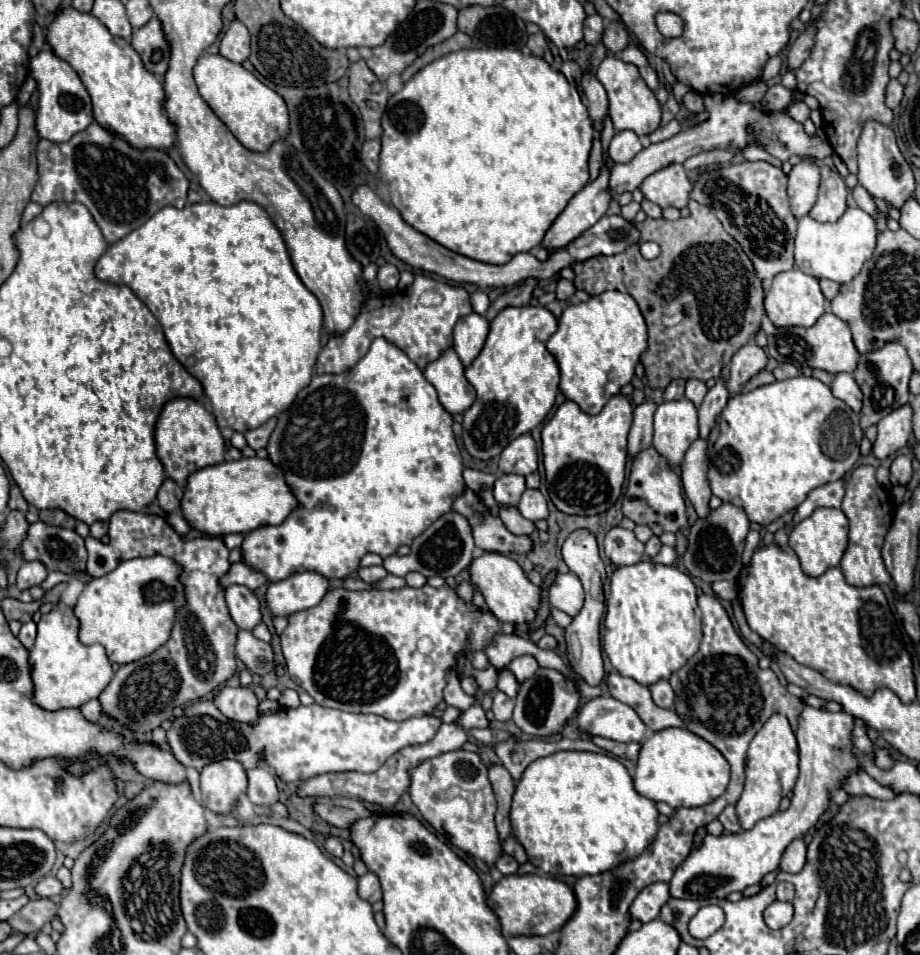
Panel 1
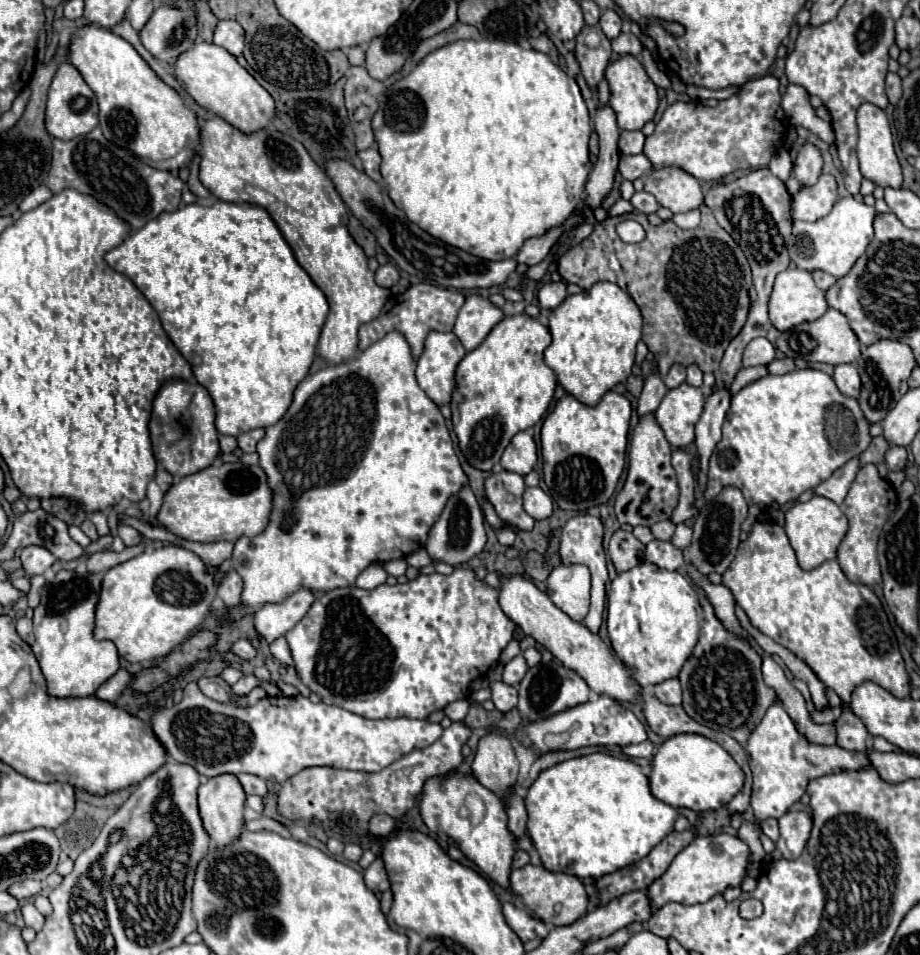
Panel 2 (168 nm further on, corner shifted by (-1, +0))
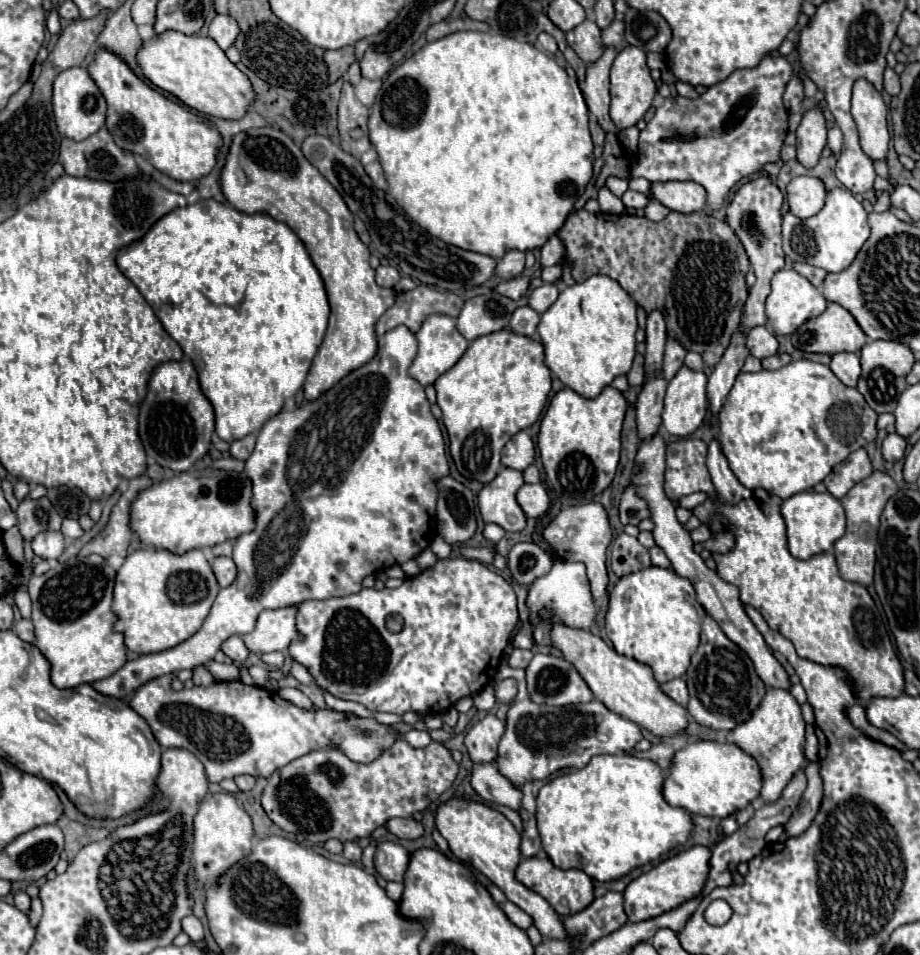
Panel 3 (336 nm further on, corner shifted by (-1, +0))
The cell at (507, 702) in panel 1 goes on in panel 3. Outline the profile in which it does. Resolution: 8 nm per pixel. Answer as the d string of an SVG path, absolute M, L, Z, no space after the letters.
M514 678L500 680L494 686L496 686L496 698L498 698L498 702L508 704L508 702L514 700L514 694L516 694L516 682L514 682Z

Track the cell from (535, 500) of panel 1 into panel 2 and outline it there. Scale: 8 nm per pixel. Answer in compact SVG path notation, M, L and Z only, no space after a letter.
M526 488L524 492L524 510L534 520L544 520L553 513L553 500L542 488Z

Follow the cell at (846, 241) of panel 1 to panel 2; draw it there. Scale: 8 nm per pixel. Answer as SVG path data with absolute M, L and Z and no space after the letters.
M852 196L840 198L832 212L816 222L802 222L796 220L792 228L792 240L790 240L790 258L792 262L802 270L822 270L836 278L842 278L850 272L854 262L866 252L866 246L874 238L874 222L876 210L866 206L864 202L858 202Z

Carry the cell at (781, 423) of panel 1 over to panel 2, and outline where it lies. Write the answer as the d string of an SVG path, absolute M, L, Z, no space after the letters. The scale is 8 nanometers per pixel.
M810 368L794 370L784 376L768 374L766 378L748 384L732 396L730 410L722 426L722 440L716 444L710 458L708 486L704 490L704 498L698 500L698 504L704 506L712 498L716 498L726 486L742 490L748 504L758 506L760 510L778 508L794 502L802 492L812 490L820 482L828 480L832 472L844 466L850 458L860 456L872 440L868 428L870 426L864 420L858 402L854 398L842 396L828 374Z

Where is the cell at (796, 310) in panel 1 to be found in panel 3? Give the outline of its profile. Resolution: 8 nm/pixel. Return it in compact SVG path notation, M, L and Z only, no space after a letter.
M778 270L772 278L772 290L766 298L766 318L768 326L774 330L774 334L784 334L790 336L796 328L800 328L806 320L820 316L826 310L826 298L822 292L812 286L804 276L800 276L794 270Z

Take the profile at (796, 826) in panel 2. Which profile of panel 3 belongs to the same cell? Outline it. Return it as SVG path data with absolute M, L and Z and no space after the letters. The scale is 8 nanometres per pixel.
M812 762L810 766L806 766L806 776L808 776L808 788L802 796L802 802L798 804L796 812L792 814L792 818L786 824L788 836L798 836L802 834L810 822L814 820L820 802L822 802L822 778L820 778L820 764Z

